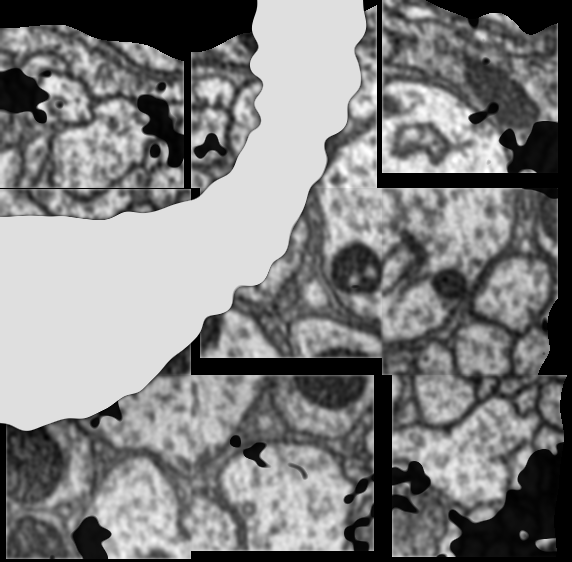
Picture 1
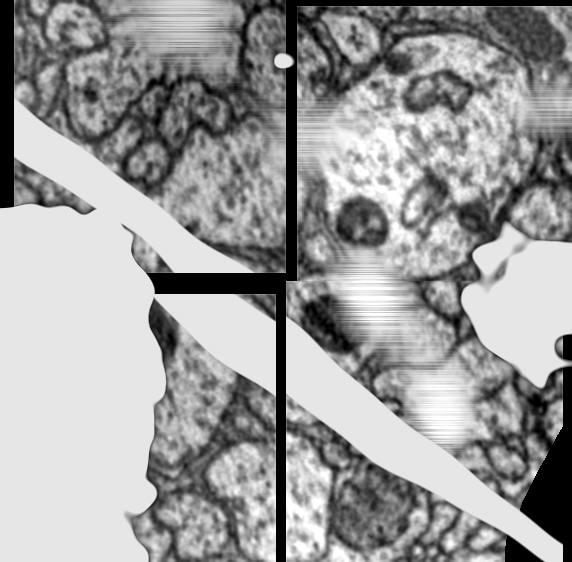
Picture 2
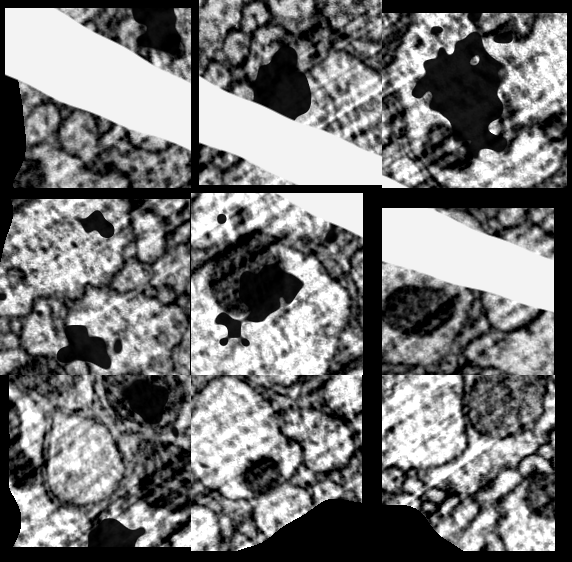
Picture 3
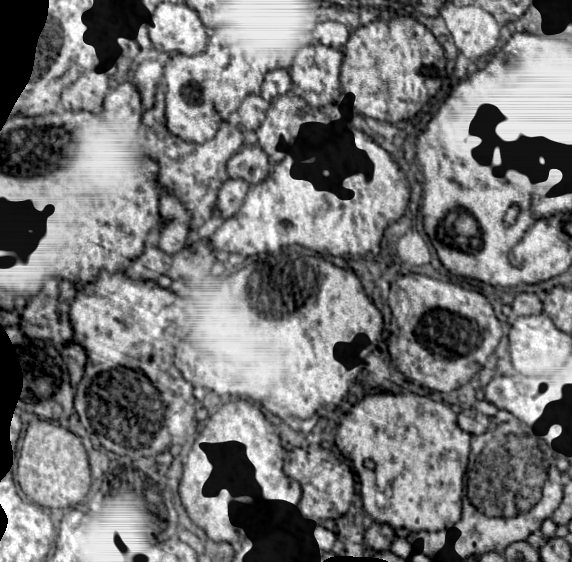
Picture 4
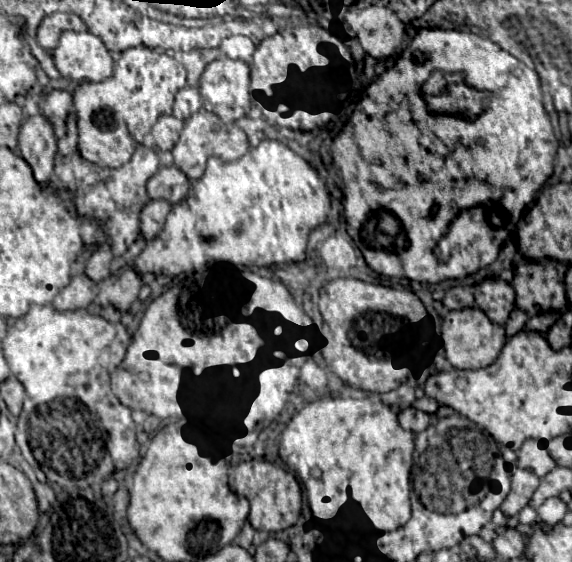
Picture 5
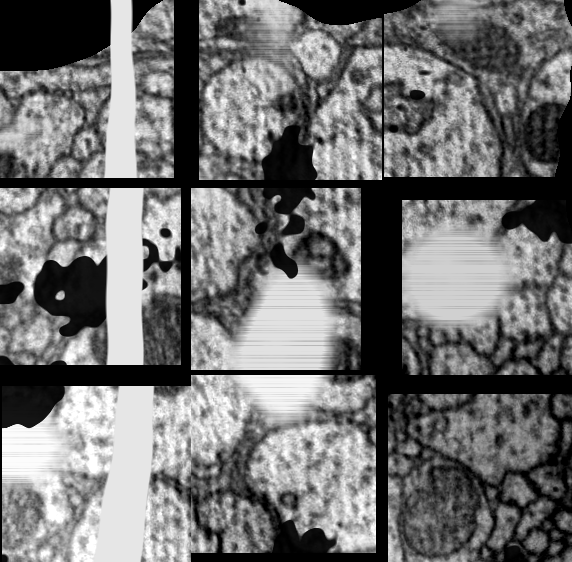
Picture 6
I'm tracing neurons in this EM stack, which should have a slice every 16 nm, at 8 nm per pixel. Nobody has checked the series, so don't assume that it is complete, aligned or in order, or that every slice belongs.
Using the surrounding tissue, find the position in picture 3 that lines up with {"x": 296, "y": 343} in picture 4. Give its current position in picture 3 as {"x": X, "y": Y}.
{"x": 268, "y": 334}

